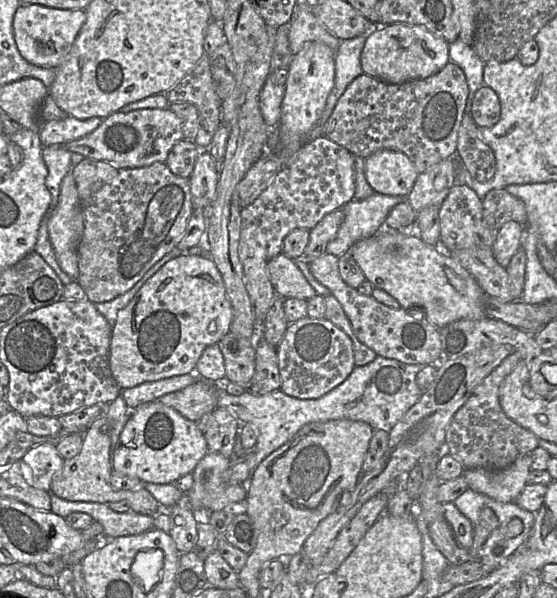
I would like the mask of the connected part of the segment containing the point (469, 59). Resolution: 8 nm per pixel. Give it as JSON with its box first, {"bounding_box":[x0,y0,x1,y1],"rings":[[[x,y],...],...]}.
{"bounding_box":[449,38,485,114],"rings":[[[459,38],[449,43],[449,60],[458,65],[465,74],[469,89],[465,113],[471,114],[474,95],[484,84],[483,73],[485,63],[477,56],[471,46]]]}

